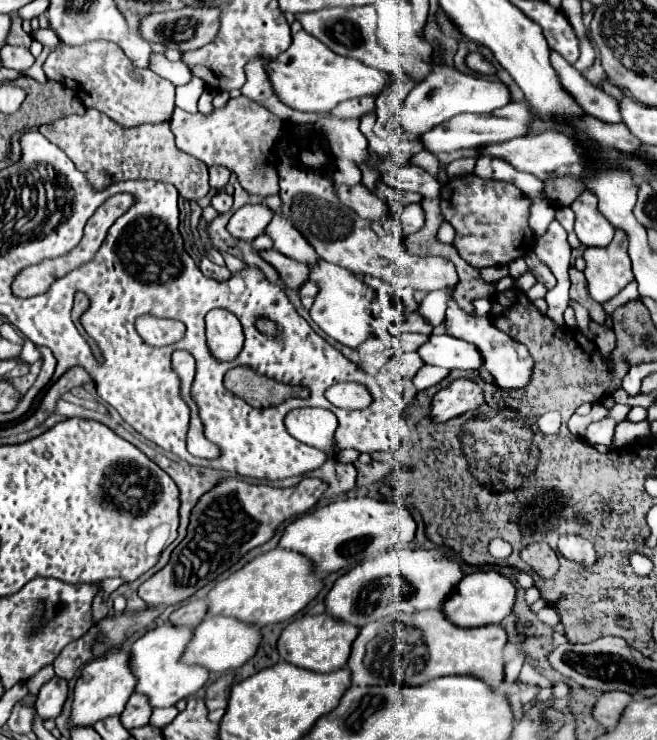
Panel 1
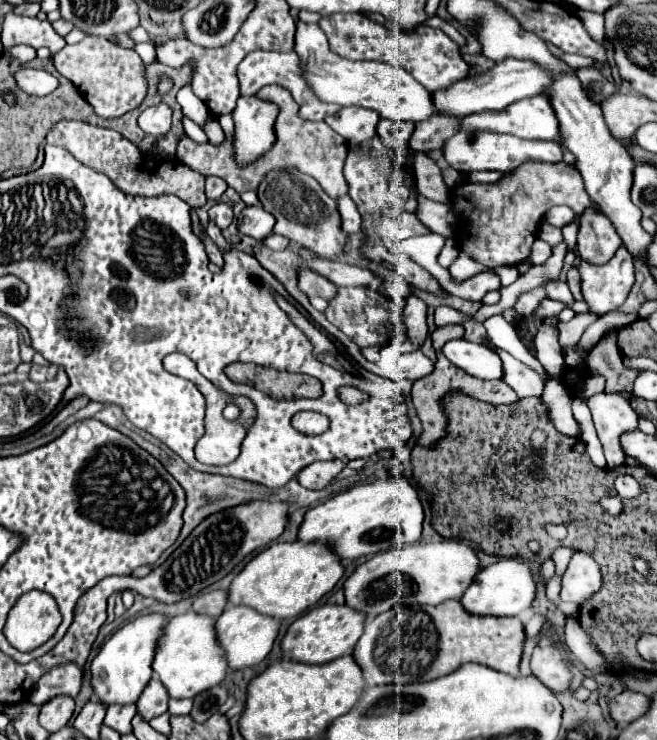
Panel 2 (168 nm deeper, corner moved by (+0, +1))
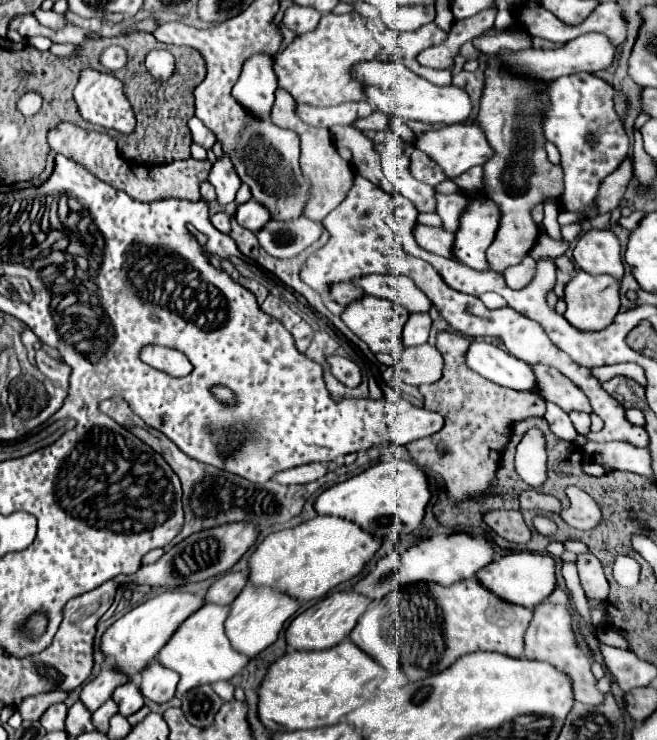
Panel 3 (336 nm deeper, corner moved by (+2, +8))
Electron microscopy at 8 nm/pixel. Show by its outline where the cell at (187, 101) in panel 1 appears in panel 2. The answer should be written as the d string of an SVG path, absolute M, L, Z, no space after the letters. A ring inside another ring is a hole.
M183 117L183 129L185 129L185 133L191 137L191 139L195 139L195 141L199 141L199 143L203 143L203 141L207 141L207 135L205 135L205 131L193 121L193 119L189 119L189 117Z

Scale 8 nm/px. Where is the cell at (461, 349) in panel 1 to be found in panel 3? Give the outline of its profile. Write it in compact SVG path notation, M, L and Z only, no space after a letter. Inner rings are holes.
M473 342L467 352L467 366L483 378L505 388L539 394L539 386L531 366L493 344Z

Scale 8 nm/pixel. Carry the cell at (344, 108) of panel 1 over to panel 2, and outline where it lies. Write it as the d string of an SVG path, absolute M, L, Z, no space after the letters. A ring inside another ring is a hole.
M343 107L335 115L329 115L325 123L337 131L347 143L359 145L375 137L375 129L379 123L377 111L363 109L363 107Z

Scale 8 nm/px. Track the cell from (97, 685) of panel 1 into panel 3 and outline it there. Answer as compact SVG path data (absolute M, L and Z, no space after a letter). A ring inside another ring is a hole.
M165 590L149 598L147 602L135 606L125 616L121 616L103 634L101 650L105 656L115 656L115 666L133 678L159 656L163 644L167 644L167 640L175 634L175 628L179 628L179 624L183 624L187 616L195 614L203 604L205 604L205 596L191 594L191 592L179 592L179 590Z

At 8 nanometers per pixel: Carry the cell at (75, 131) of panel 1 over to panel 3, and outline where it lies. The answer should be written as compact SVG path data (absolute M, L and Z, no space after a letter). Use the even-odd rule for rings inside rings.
M59 124L49 132L49 144L55 154L63 154L77 164L83 164L91 174L99 176L105 184L123 190L137 202L155 202L155 200L165 200L165 198L185 198L185 200L199 200L199 184L207 180L211 162L199 162L195 158L189 160L179 160L171 164L161 164L161 166L147 166L147 164L137 164L125 160L119 150L115 138L109 134L99 134L99 132L87 132L83 128L77 128L73 124Z

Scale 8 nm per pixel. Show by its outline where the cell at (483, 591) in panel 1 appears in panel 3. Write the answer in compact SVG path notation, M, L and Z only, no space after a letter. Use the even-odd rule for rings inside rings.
M513 552L507 556L501 556L493 560L493 564L481 568L477 572L477 578L499 598L525 606L535 608L543 600L549 598L549 594L555 590L555 560L549 554L533 554L533 552Z

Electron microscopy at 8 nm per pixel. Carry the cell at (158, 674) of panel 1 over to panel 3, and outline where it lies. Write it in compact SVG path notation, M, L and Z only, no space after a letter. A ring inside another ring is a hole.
M205 604L179 626L175 636L159 652L159 662L181 674L177 692L185 694L191 688L197 688L201 684L231 680L235 674L239 674L249 664L251 658L243 656L241 652L235 652L235 648L231 648L231 642L225 636L223 622L227 620L227 616L229 616L229 606Z

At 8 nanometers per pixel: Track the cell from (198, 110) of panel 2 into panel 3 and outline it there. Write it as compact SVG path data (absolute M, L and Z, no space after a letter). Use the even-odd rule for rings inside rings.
M193 116L193 118L189 120L189 130L191 130L191 134L193 134L193 140L195 140L199 146L203 146L205 150L211 150L211 148L215 146L215 134L213 134L211 130L207 130L199 118Z

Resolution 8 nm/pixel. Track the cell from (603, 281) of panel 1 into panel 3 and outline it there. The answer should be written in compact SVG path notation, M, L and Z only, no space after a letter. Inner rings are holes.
M579 270L567 284L563 300L567 302L567 312L563 316L571 326L583 332L599 332L607 328L607 324L611 324L619 312L619 284L611 276L591 276Z

